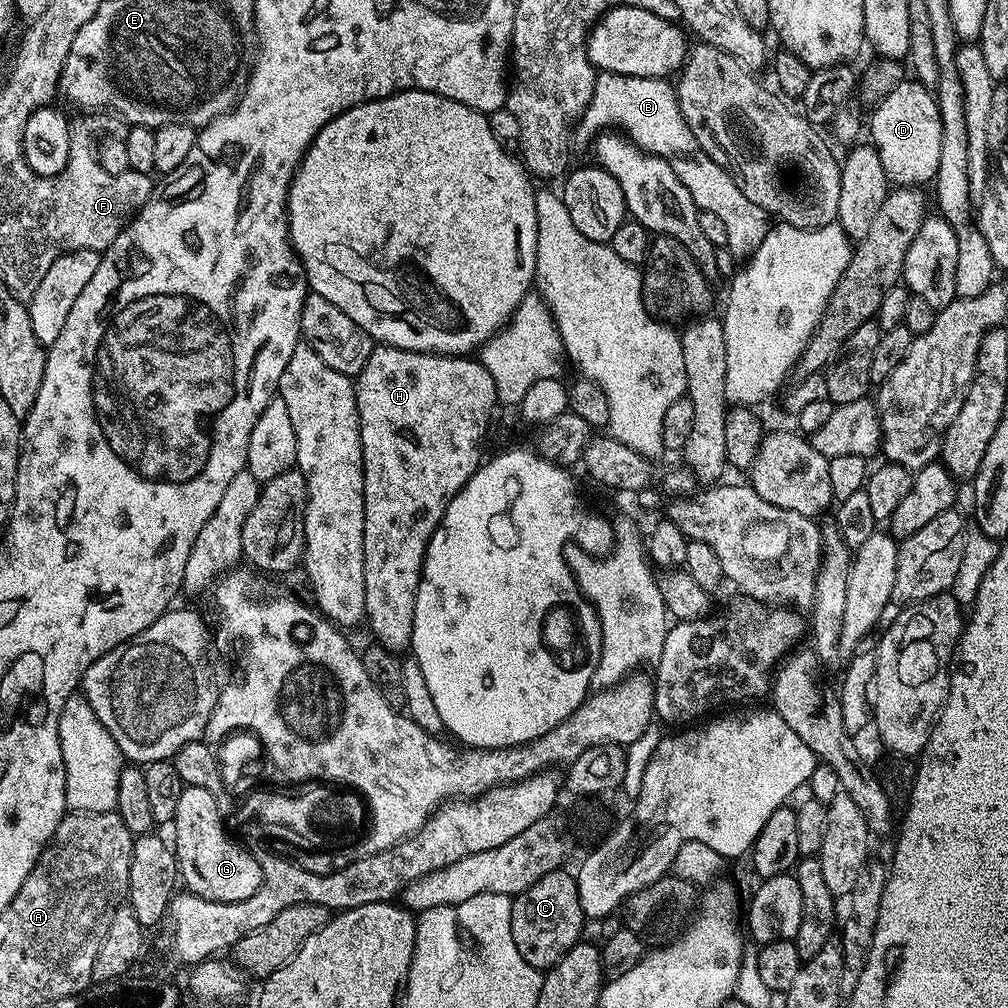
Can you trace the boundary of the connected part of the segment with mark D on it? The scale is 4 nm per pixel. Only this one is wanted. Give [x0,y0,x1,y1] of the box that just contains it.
[871,78,946,186]

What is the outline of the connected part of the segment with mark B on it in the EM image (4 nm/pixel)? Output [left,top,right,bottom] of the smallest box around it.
[586,72,770,258]

